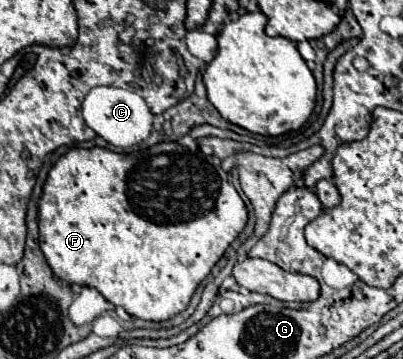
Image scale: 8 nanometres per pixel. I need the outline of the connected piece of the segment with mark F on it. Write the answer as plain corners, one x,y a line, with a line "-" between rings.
162,141
146,151
136,151
136,153
116,153
104,147
74,147
70,149
64,157
60,157
54,167
48,173
44,193
40,199
40,221
38,221
38,231
40,231
40,249
52,269
52,273
66,281
66,283
80,283
88,287
96,287
112,305
122,305
132,317
148,319
148,321
166,321
180,311
186,309
190,303
190,297
198,283
212,271
212,267
218,263
218,259
224,255
228,245
242,233
242,229
248,223
248,209
242,201
242,197
236,193
234,185
230,183
230,173
222,169
220,159
216,155
204,155
202,151
190,151
182,147
176,141

